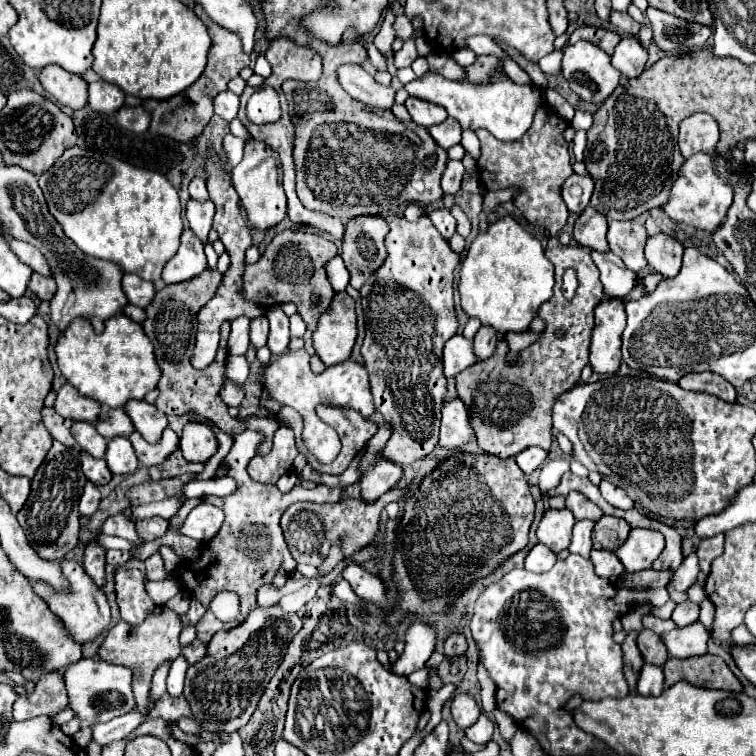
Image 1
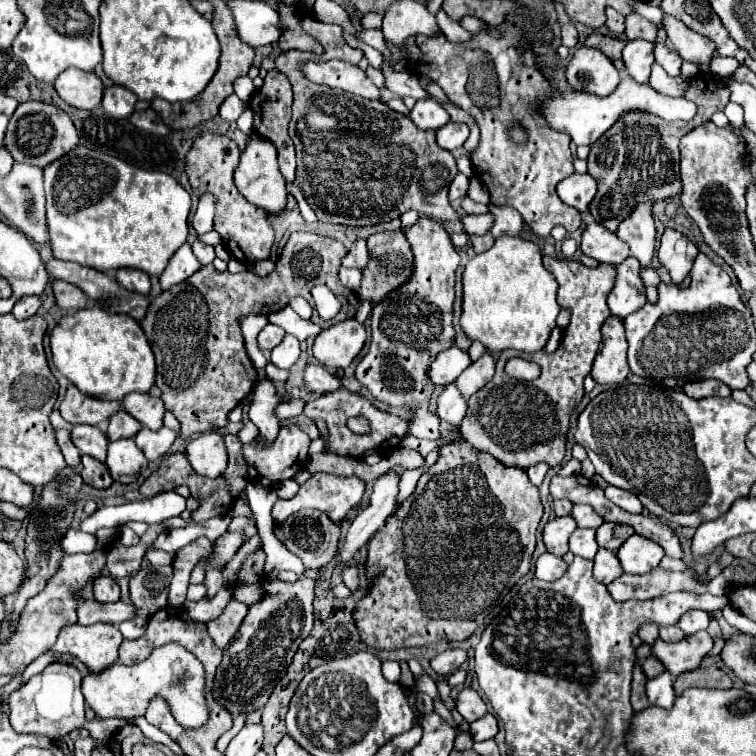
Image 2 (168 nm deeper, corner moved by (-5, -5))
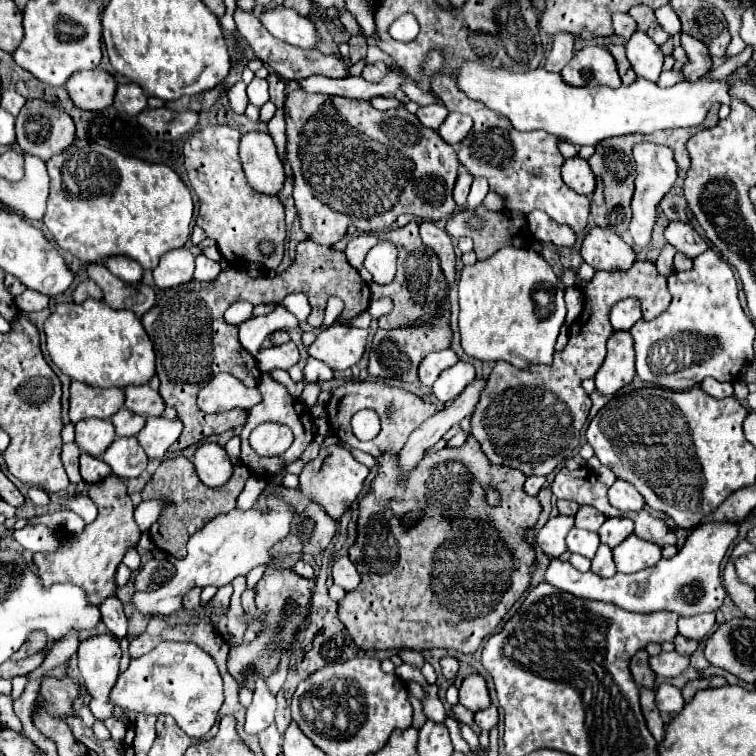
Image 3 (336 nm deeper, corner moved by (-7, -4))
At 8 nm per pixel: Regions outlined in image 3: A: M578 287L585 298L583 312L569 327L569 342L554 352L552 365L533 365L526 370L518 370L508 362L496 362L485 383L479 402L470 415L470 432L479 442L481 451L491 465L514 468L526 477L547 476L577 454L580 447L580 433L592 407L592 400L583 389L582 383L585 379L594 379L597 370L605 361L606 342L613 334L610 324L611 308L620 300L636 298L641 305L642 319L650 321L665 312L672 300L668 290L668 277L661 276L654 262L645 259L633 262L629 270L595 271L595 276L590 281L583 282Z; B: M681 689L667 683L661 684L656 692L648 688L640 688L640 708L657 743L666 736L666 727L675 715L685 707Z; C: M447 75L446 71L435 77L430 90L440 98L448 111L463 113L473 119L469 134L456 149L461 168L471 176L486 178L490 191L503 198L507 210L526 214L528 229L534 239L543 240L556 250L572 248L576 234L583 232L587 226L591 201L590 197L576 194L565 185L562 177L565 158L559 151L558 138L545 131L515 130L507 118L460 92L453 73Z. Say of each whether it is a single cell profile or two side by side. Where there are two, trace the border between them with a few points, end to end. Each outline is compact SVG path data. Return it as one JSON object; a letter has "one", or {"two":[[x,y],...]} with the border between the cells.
{"A":"one","B":{"two":[[656,692],[654,702],[665,727]]},"C":{"two":[[526,215],[531,210],[539,209],[554,221],[560,224],[567,224],[576,233]]}}

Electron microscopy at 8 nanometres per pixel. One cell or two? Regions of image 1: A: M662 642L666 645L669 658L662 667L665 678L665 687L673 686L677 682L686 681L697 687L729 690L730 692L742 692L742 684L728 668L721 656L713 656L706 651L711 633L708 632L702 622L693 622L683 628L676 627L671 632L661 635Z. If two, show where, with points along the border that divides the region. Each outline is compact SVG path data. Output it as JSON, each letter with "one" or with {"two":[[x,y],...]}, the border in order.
{"A":{"two":[[707,653],[687,658],[669,657]]}}

